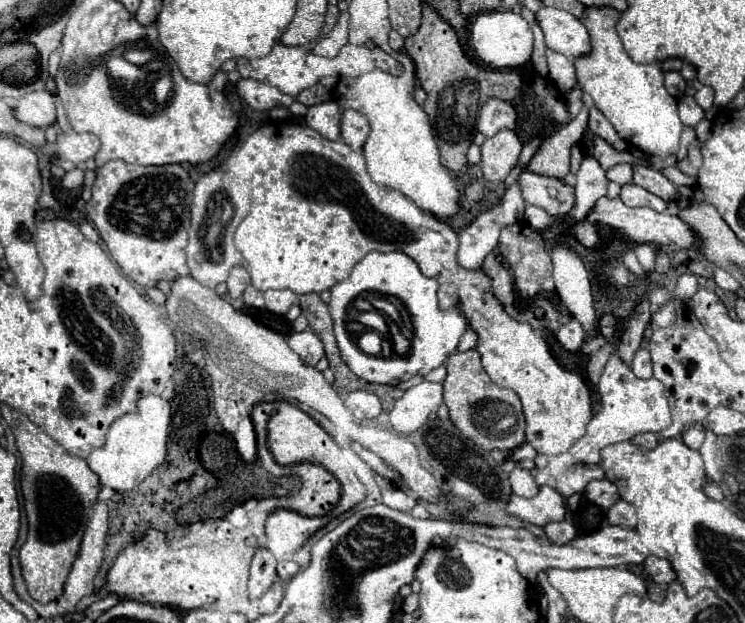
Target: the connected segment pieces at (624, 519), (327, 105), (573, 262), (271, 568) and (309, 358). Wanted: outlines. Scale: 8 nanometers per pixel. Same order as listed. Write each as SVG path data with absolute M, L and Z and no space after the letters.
M615 502L609 510L607 510L607 522L609 524L617 524L623 528L635 528L637 526L637 518L635 518L635 506L631 506L629 502Z
M321 102L315 106L309 106L305 114L305 122L317 130L323 138L337 140L339 138L339 116L341 110L335 102Z
M555 246L551 250L551 260L559 298L563 300L567 310L583 324L586 337L597 336L592 284L581 258L567 246Z
M259 548L251 560L249 596L261 598L277 580L277 560L267 548Z
M303 330L303 332L293 332L287 338L289 346L301 356L301 360L309 366L315 366L323 356L325 356L325 348L323 342L319 340L319 336L313 330Z

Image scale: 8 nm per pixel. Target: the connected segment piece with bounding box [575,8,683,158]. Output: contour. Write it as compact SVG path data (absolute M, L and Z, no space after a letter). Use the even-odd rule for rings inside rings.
M585 8L581 22L589 32L591 52L575 58L577 84L615 126L617 134L631 146L653 156L669 156L679 150L683 124L677 114L677 100L663 86L663 70L659 64L633 62L615 30L621 12L615 8Z

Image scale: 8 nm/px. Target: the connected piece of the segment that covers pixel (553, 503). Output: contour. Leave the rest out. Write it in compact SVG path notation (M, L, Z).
M541 486L541 492L535 498L521 498L521 496L511 496L511 502L507 504L507 512L537 524L545 526L547 522L561 522L565 516L565 506L563 506L563 496L553 490L551 486Z

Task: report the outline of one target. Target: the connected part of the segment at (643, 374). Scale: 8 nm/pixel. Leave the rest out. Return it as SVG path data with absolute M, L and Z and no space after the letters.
M641 348L633 362L631 362L631 370L637 378L651 378L653 376L653 370L651 370L651 358L649 358L649 352L645 348Z

